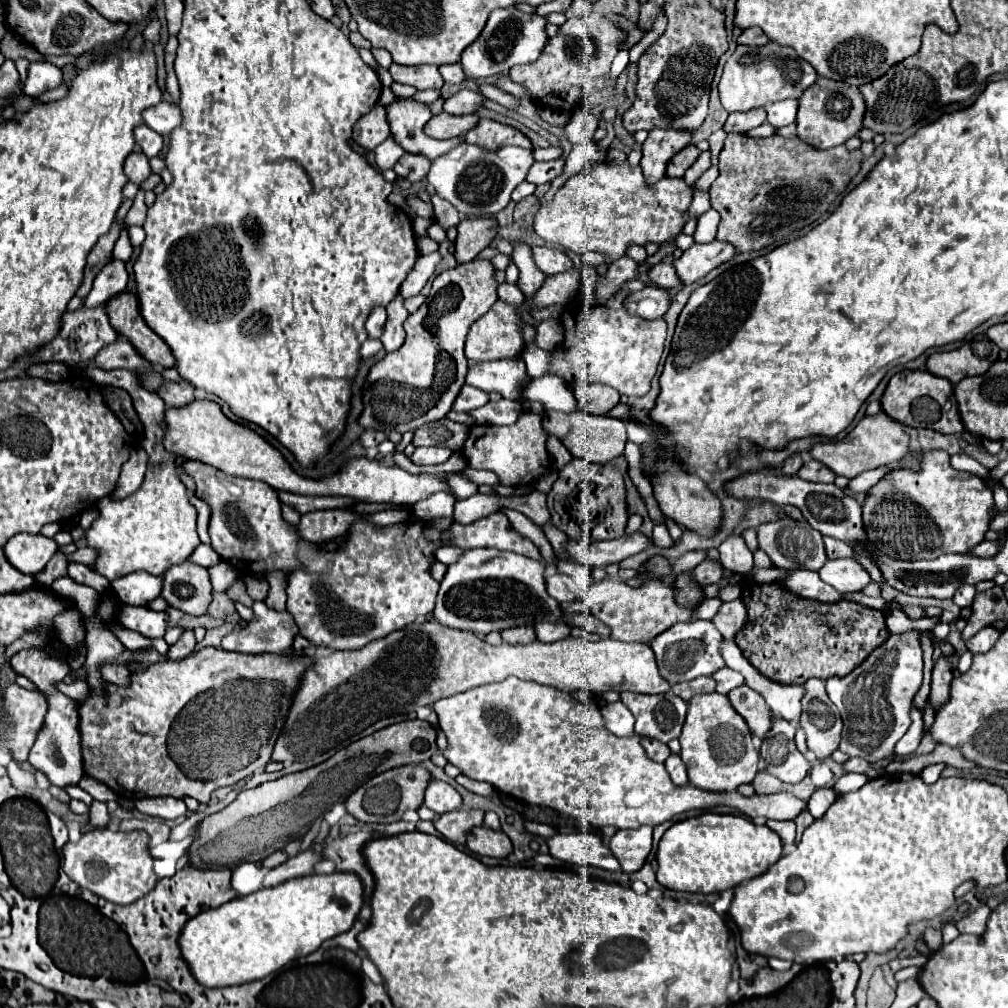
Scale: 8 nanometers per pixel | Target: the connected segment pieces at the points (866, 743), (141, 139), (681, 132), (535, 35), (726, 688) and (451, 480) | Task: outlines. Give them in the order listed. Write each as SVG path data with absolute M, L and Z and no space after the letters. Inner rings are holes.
M917 629L897 633L897 635L891 633L887 637L887 641L881 643L877 649L873 649L869 653L869 657L859 667L855 667L849 675L845 675L841 679L839 677L829 677L825 681L827 695L837 705L837 709L841 713L841 719L845 723L839 749L845 751L851 757L863 757L873 765L885 765L885 769L887 769L893 763L891 761L895 757L893 747L899 741L897 735L887 735L887 727L903 727L903 723L911 723L909 711L911 711L913 697L921 687L921 681L923 681L923 649L921 649L921 631L917 631Z
M137 125L133 129L135 133L135 141L139 143L141 151L147 155L147 157L155 157L159 155L161 147L163 147L163 137L159 133L155 133L153 129L149 129L147 125Z
M651 129L649 137L643 143L641 169L649 183L665 177L665 167L669 159L681 149L689 147L693 131L689 129Z
M501 7L489 15L489 21L475 43L471 43L463 55L461 65L469 79L491 77L497 73L507 73L513 65L533 63L545 49L549 37L545 33L547 19L541 15L521 13L517 7Z
M729 667L719 669L713 675L713 679L717 681L717 693L723 693L723 695L727 695L731 689L735 689L735 687L739 687L739 685L745 683L745 679L741 677L741 673L737 673L737 671L729 669Z
M447 473L445 477L447 477L447 483L449 483L449 487L451 487L451 493L453 493L453 497L455 497L457 501L459 501L459 499L467 499L467 497L471 497L471 495L477 491L477 485L471 483L469 479L461 477L459 473Z

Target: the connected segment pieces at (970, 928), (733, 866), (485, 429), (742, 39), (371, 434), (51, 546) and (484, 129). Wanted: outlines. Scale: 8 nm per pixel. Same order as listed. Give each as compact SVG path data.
M979 905L973 913L965 915L963 919L959 919L955 925L959 929L959 933L971 933L971 935L981 935L987 927L987 919L991 915L991 909L987 905Z
M703 813L699 817L691 817L685 821L675 823L665 831L665 835L659 841L657 851L657 881L673 891L687 891L687 893L719 893L725 889L733 889L741 885L743 881L755 879L763 875L777 859L783 855L783 841L775 831L769 827L757 827L745 817L737 815L719 815L719 813Z
M525 411L525 413L521 413L521 417L515 425L507 425L507 427L475 425L469 431L469 437L467 437L465 447L463 447L463 453L465 453L469 467L493 471L499 477L499 483L505 487L533 483L551 465L549 453L545 449L547 433L543 431L541 419L543 419L541 415Z
M759 27L743 29L743 33L737 37L737 43L747 43L747 45L765 45L767 35Z
M366 430L360 436L360 443L367 451L367 457L374 459L378 453L378 445L386 439L387 435L382 431L377 430Z
M21 533L17 537L11 537L9 543L3 547L7 561L25 575L39 573L47 561L57 551L57 543L49 537L43 537L41 533L29 535Z
M481 119L475 129L465 135L465 141L483 149L499 149L505 145L517 145L523 149L533 149L531 141L517 129L497 123L493 119Z

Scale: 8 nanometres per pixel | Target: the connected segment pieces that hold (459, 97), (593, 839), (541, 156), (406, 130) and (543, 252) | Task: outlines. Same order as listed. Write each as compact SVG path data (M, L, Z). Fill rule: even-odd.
M463 89L459 93L455 93L453 97L445 99L443 109L447 113L455 113L455 115L465 115L465 113L475 113L477 109L481 109L481 103L485 101L485 97L477 91L469 91Z
M557 833L547 839L549 853L568 865L590 866L616 872L621 869L603 839L595 833Z
M560 147L538 148L533 150L533 155L536 161L549 161L558 159L562 155Z
M401 99L389 105L387 109L389 109L389 125L393 139L405 151L411 149L415 154L422 154L434 160L447 153L453 145L457 145L457 141L461 141L461 139L439 141L425 135L423 127L432 115L423 103L417 103L413 99Z
M531 247L531 257L533 257L535 265L545 275L563 273L563 271L567 271L567 269L573 267L573 261L563 251L549 249L549 247Z

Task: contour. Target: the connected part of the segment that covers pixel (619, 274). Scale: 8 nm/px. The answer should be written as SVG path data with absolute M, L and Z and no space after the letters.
M621 257L609 265L591 295L577 294L579 311L573 315L573 311L565 309L561 315L565 339L551 353L551 375L565 379L569 385L579 381L605 383L627 397L643 397L651 389L651 379L663 353L667 325L661 319L649 321L627 311L623 303L627 291L623 285L633 279L637 279L637 263L631 257Z

